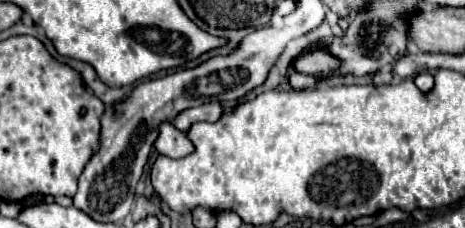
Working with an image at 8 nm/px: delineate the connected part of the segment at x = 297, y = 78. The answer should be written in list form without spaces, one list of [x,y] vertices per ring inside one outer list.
[[[292,73],[292,77],[290,77],[290,83],[292,83],[292,87],[296,87],[296,89],[308,89],[308,87],[314,87],[314,83],[316,83],[316,77],[312,77],[312,75],[300,75],[300,73]]]

